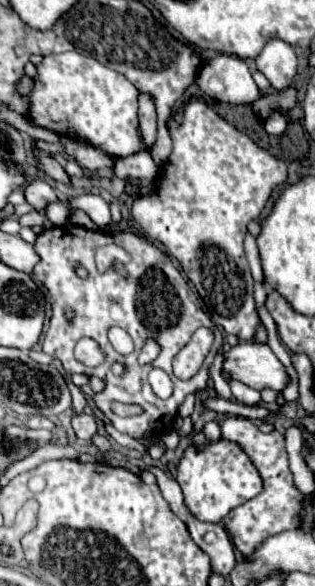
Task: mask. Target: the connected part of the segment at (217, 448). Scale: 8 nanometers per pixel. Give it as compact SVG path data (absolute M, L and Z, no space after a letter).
M199 433L199 435L193 435L191 439L193 439L193 445L185 451L177 467L177 483L183 489L185 505L199 521L221 523L231 509L259 495L263 489L263 481L255 465L251 463L251 459L245 455L245 451L237 443L219 439L217 443L207 445L203 451L197 453L197 447L205 445L205 437L203 433Z

